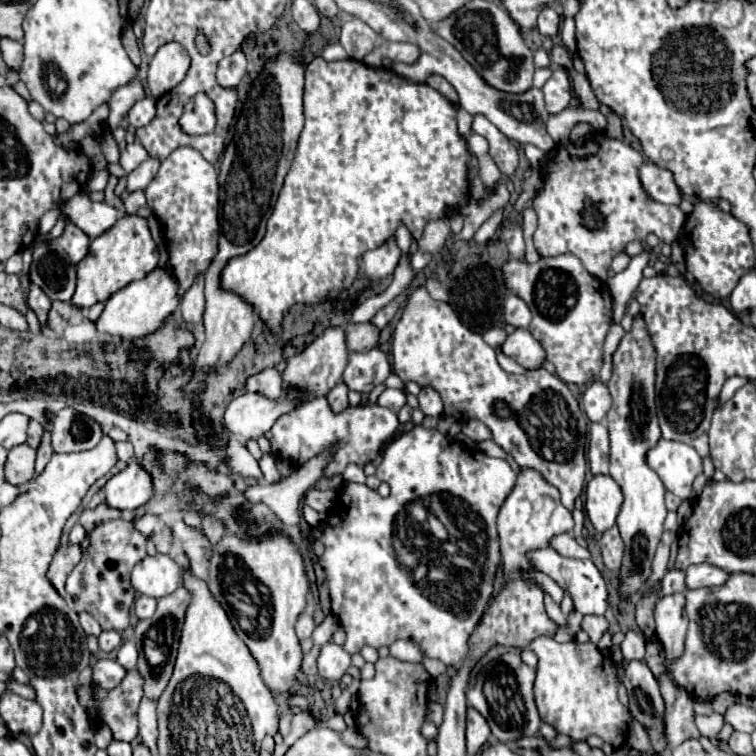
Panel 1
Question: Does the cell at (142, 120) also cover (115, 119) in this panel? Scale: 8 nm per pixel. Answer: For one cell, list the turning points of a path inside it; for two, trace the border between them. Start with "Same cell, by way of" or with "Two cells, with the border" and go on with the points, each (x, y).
Two cells, with the border (126, 123), (128, 112), (131, 110), (131, 107), (133, 107), (133, 105), (135, 105), (137, 101), (144, 99), (148, 94)

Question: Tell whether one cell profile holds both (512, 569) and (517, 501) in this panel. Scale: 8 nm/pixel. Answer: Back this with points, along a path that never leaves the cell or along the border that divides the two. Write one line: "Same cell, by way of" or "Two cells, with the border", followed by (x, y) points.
Same cell, by way of (505, 550)

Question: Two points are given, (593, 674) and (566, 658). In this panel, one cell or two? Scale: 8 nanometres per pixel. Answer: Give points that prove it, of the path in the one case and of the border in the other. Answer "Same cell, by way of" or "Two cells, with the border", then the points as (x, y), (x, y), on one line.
Same cell, by way of (579, 670)

